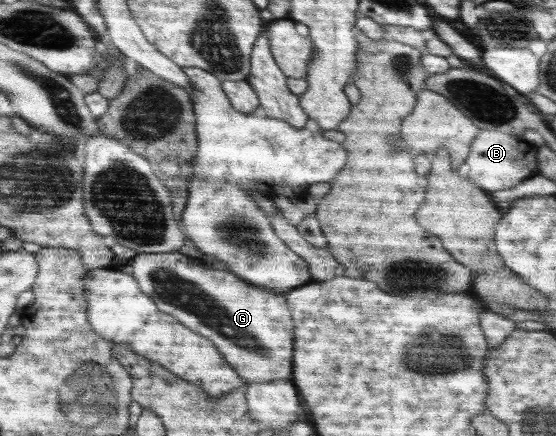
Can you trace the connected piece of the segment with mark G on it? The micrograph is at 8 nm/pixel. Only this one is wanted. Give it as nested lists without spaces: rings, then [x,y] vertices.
[[[180,251],[137,254],[131,259],[133,278],[141,292],[147,294],[161,312],[176,318],[183,326],[209,338],[223,355],[224,361],[247,382],[287,381],[292,376],[293,320],[283,294],[261,290],[241,280],[235,273],[215,270],[200,259]]]

